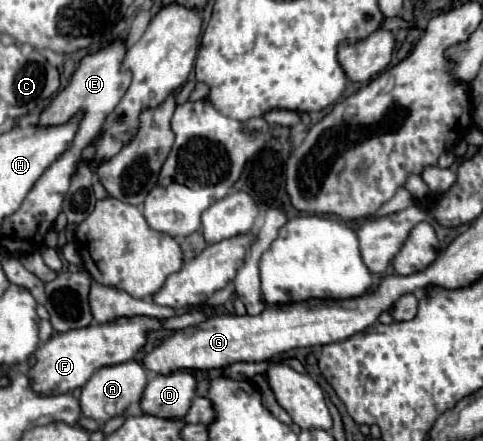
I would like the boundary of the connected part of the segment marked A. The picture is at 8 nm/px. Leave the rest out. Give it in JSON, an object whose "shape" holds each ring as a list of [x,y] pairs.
{"shape":[[[133,359],[119,365],[101,367],[93,373],[93,377],[87,381],[87,385],[81,391],[81,411],[85,417],[105,423],[111,417],[117,417],[119,413],[127,413],[131,405],[139,403],[143,397],[145,385],[147,385],[147,369],[141,365],[141,361]]]}

